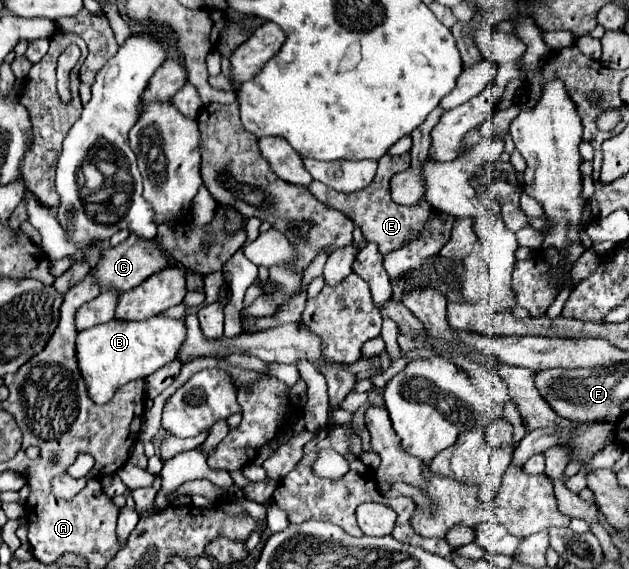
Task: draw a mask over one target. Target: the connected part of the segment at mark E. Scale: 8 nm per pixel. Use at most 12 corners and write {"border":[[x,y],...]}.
{"border":[[410,154],[382,156],[368,188],[344,194],[320,182],[308,190],[342,210],[386,256],[418,240],[432,208],[402,206],[390,180]]}

